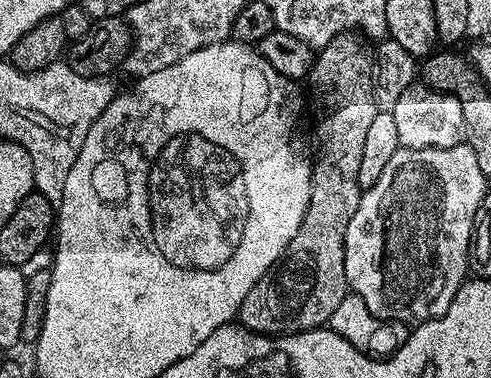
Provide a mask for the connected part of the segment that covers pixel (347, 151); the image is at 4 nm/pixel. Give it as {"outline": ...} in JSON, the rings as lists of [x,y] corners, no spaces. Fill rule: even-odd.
{"outline":[[[353,32],[332,38],[326,46],[316,51],[313,67],[309,69],[307,83],[309,94],[313,97],[313,114],[317,117],[317,158],[315,154],[312,159],[311,200],[307,204],[303,224],[299,224],[299,232],[295,232],[295,240],[287,244],[281,259],[261,277],[251,292],[247,292],[247,300],[243,300],[239,322],[254,334],[298,334],[324,327],[331,312],[335,312],[336,306],[350,293],[345,275],[347,224],[351,224],[351,216],[355,216],[355,208],[359,208],[363,193],[363,187],[359,184],[359,159],[363,156],[363,144],[367,141],[371,120],[375,120],[379,112],[373,96],[375,66],[370,51],[368,54],[360,41],[362,39]]]}

